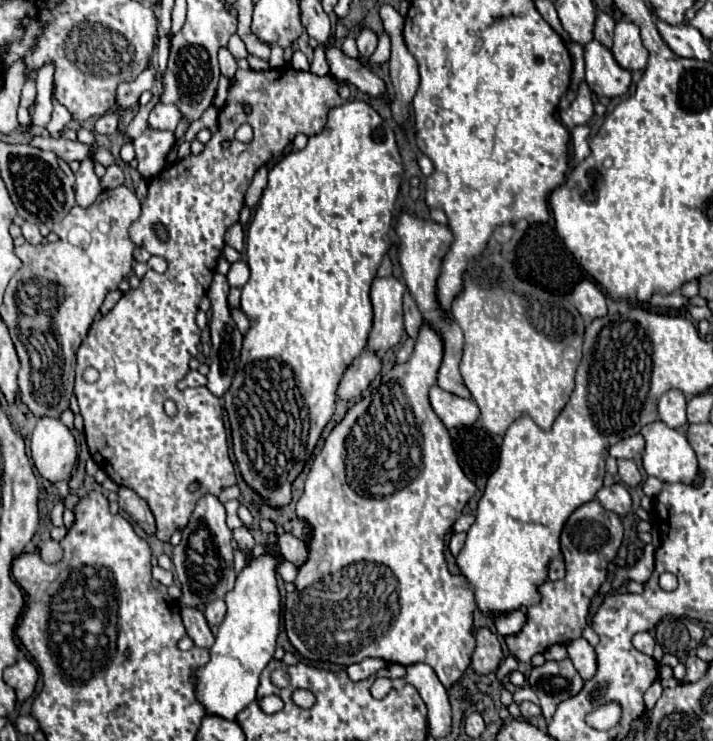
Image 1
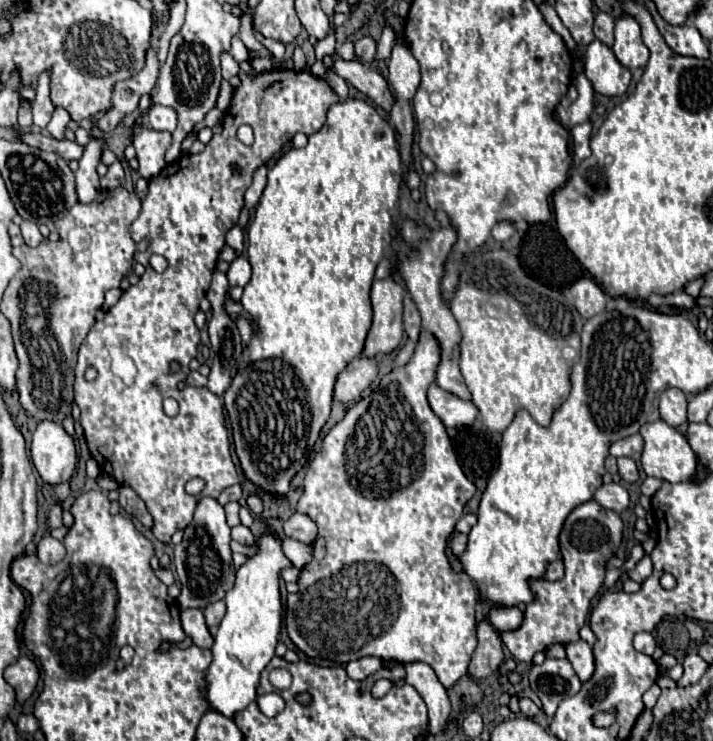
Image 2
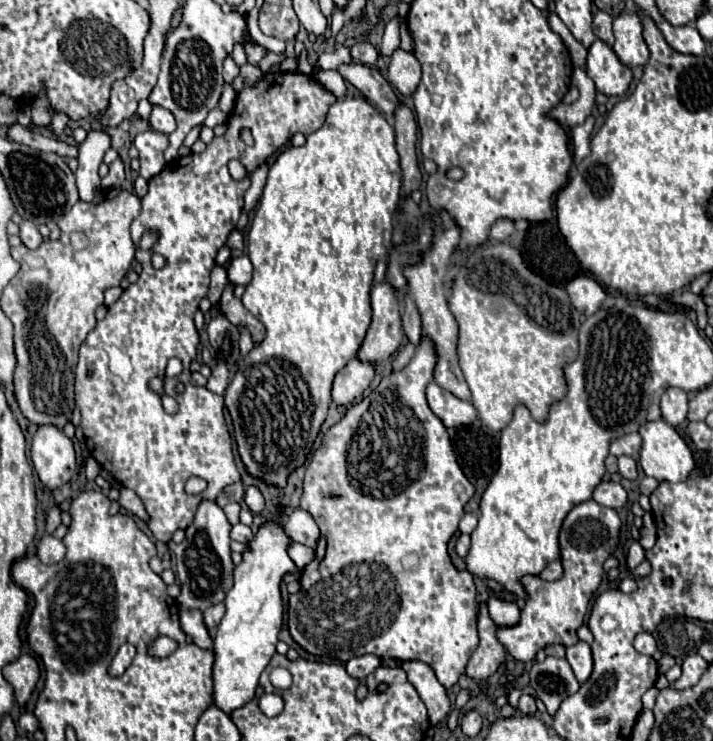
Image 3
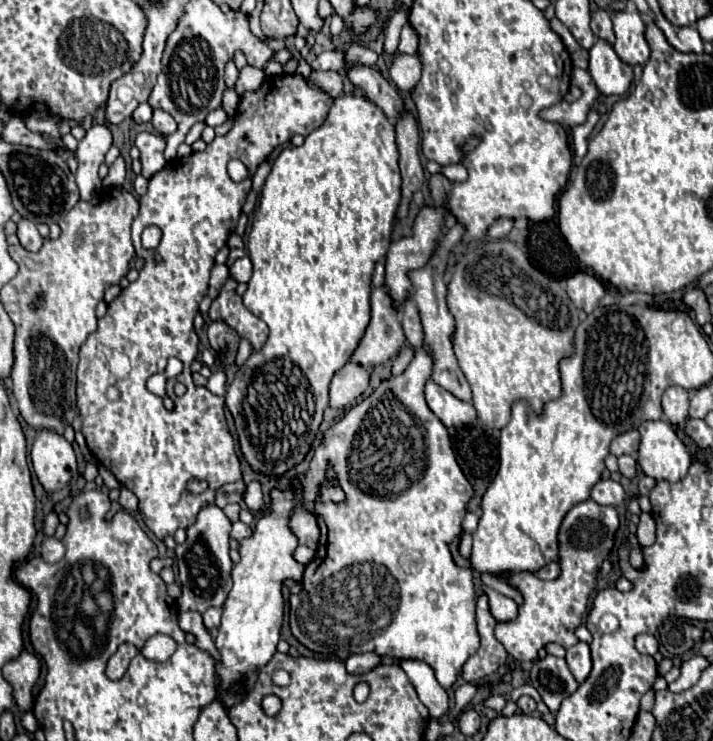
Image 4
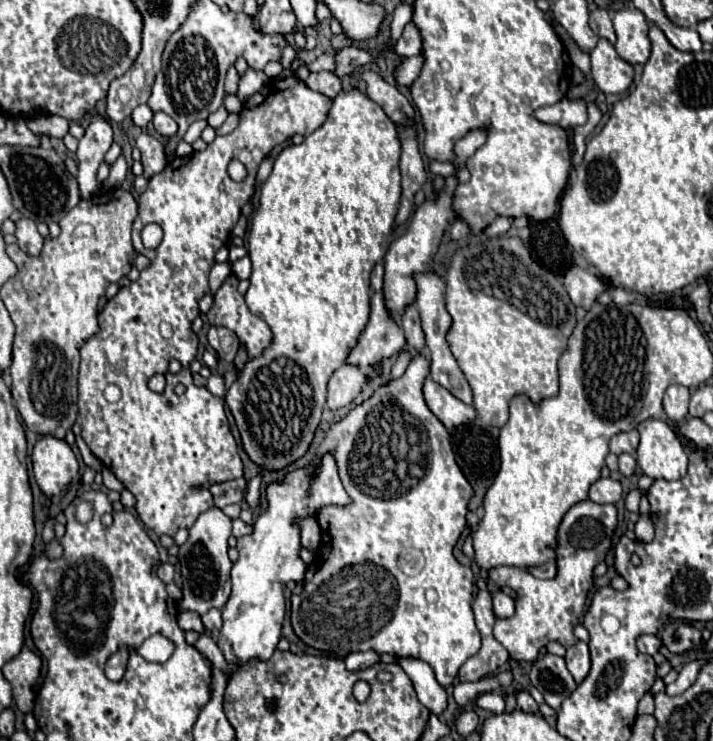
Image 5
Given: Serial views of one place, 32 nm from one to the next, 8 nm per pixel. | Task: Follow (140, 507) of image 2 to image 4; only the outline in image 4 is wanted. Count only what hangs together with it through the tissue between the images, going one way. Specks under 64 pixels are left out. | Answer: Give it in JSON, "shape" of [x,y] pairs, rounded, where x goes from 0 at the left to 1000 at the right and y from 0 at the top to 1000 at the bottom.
{"shape":[[[171,659],[171,661],[168,661],[168,680],[171,680],[174,688],[194,691],[194,672],[191,672],[180,659]]]}

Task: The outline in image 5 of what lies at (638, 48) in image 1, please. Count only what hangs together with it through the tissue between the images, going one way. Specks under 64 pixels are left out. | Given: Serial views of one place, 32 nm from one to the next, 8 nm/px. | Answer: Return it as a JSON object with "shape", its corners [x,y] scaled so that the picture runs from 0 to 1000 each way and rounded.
{"shape":[[[895,11],[867,13],[861,19],[861,40],[864,40],[864,67],[870,78],[884,86],[906,86],[912,76],[912,51],[909,51],[909,30]]]}

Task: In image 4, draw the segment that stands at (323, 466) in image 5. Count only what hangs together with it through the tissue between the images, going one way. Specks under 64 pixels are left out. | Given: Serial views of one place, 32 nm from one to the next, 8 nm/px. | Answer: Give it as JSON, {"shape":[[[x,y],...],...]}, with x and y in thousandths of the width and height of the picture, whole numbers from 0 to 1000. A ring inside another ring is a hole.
{"shape":[[[457,626],[454,650],[446,653],[443,675],[446,677],[474,677],[474,680],[480,680],[480,675],[485,675],[485,667],[480,664],[480,659],[477,659],[471,642],[468,642],[468,629],[466,626]],[[412,642],[404,661],[384,659],[379,664],[379,688],[359,704],[356,721],[345,729],[334,731],[337,758],[325,767],[325,796],[314,815],[311,842],[303,858],[303,874],[309,877],[309,896],[303,896],[303,907],[311,920],[311,950],[325,953],[339,945],[334,937],[323,937],[320,928],[337,912],[348,915],[348,928],[353,928],[362,901],[367,901],[381,883],[387,880],[387,869],[393,864],[393,848],[398,837],[398,807],[396,807],[396,788],[404,780],[424,783],[426,767],[412,753],[412,742],[418,737],[418,726],[412,723],[410,713],[404,710],[407,696],[412,688],[424,686],[421,645]]]}

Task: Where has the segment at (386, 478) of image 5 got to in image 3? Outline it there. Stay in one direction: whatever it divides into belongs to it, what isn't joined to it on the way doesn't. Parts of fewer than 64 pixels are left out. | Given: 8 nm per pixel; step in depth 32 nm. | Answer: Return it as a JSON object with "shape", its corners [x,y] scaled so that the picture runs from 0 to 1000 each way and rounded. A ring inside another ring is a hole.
{"shape":[[[592,456],[592,464],[583,470],[583,478],[575,486],[575,491],[569,497],[564,497],[561,502],[550,502],[547,507],[536,510],[533,521],[516,537],[511,537],[505,545],[494,548],[485,556],[485,561],[454,586],[452,602],[440,610],[438,623],[429,634],[426,667],[421,675],[421,686],[435,691],[438,699],[443,702],[443,707],[449,713],[449,729],[443,737],[440,756],[432,764],[426,764],[418,804],[407,804],[404,848],[407,848],[410,861],[440,885],[457,885],[457,888],[466,888],[474,893],[485,893],[494,885],[505,885],[505,883],[527,883],[533,888],[553,888],[561,893],[592,891],[600,899],[606,899],[614,920],[623,928],[634,928],[640,923],[640,918],[651,910],[651,899],[654,899],[656,888],[670,874],[665,780],[659,777],[659,772],[642,769],[634,761],[631,748],[628,748],[628,731],[634,729],[637,721],[642,721],[642,707],[651,696],[654,677],[665,669],[665,656],[656,650],[656,645],[651,642],[651,637],[645,634],[645,629],[640,623],[640,615],[637,615],[637,607],[631,599],[631,588],[628,588],[623,572],[614,567],[614,561],[609,561],[609,556],[597,545],[595,526],[597,526],[597,518],[606,513],[609,491],[612,491],[609,467],[603,464],[600,456]],[[466,664],[477,667],[477,672],[466,675]]]}

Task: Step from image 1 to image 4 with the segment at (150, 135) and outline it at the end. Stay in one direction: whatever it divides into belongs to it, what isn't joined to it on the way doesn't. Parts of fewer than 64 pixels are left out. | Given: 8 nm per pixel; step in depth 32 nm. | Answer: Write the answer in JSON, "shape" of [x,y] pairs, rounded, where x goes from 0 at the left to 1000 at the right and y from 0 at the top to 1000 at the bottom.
{"shape":[[[199,178],[191,184],[191,200],[196,202],[202,240],[213,240],[216,235],[222,235],[233,224],[233,216],[230,216],[233,189],[227,184]]]}

